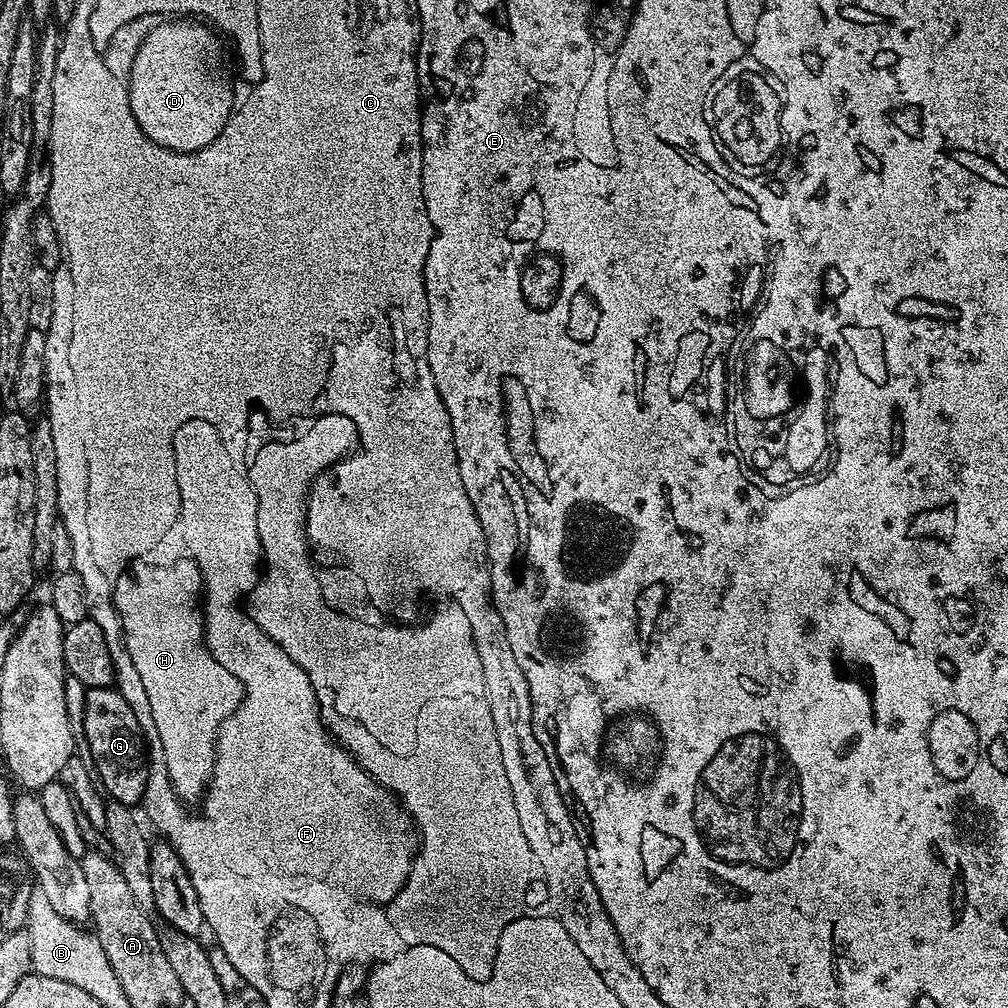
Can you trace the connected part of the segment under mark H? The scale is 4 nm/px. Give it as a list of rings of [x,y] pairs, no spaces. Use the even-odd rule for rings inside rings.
[[[176,564],[176,568],[147,568],[138,566],[132,577],[120,584],[116,597],[120,601],[118,614],[121,624],[128,631],[128,649],[131,661],[140,668],[142,687],[152,700],[152,713],[160,724],[160,736],[164,736],[164,749],[168,751],[168,768],[172,768],[172,780],[184,796],[196,796],[200,785],[212,766],[212,735],[216,724],[241,701],[236,679],[202,647],[202,626],[196,617],[196,591],[200,585],[197,567],[192,564]]]

